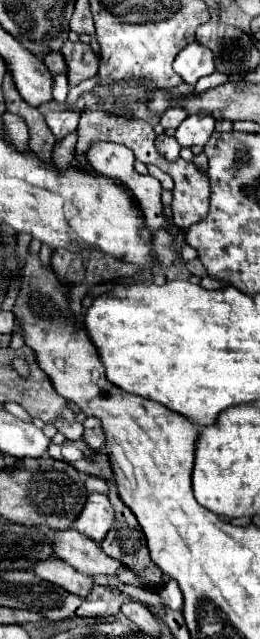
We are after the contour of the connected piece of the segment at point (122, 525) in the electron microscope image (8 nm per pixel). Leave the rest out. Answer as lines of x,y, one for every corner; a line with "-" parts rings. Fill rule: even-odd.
109,483
109,499
111,499
111,505
115,509
115,521
113,521
113,527
109,529
109,535
105,537
105,541
101,541
101,549
113,557
113,559
119,559
125,569
117,573
117,577
127,583
127,585
135,585
135,587
141,587
141,589
157,589
161,585
161,569
157,569
151,561
151,555
149,555
149,549
147,549
147,539
135,519
135,515
131,513
131,509
119,499
117,495
117,489
115,489
115,483

